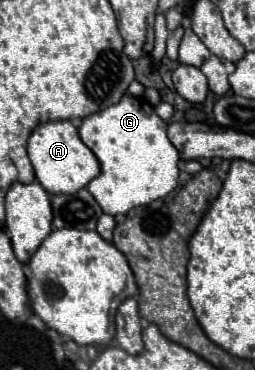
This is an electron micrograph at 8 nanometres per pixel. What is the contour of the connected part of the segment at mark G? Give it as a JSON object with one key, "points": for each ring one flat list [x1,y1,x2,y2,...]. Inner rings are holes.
{"points":[[126,93,118,103,84,117,78,133,100,163,100,175,88,183,88,191,104,213,120,215,132,207,148,205,178,185,180,155,166,137,166,123,146,99]]}

